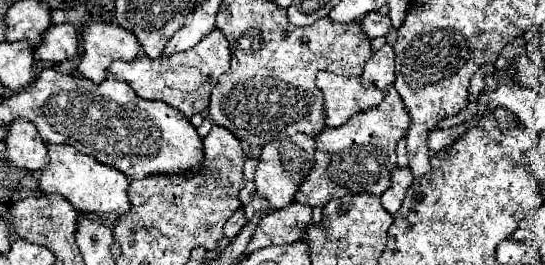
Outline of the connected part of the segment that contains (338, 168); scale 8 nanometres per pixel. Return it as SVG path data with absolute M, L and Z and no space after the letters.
M388 86L388 94L384 96L382 104L374 110L360 112L360 116L352 116L344 126L340 128L326 128L316 138L316 152L318 160L310 174L304 178L304 184L294 194L294 202L306 204L306 206L318 206L324 208L332 198L340 198L346 194L382 194L390 184L390 174L398 166L396 164L396 142L406 136L408 130L408 112L404 112L404 104L400 100L400 94L394 86Z

